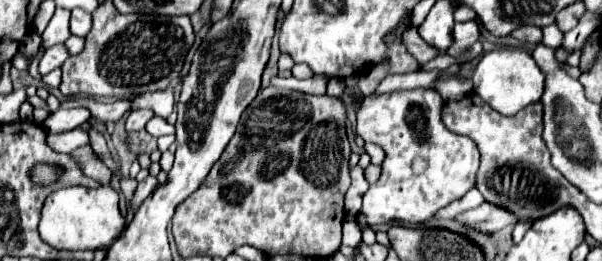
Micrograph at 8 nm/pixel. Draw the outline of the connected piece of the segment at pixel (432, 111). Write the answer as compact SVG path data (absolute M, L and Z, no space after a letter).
M433 88L419 90L397 90L387 94L371 94L361 102L357 112L357 134L365 142L375 142L385 150L385 160L381 164L379 180L363 196L361 212L367 216L367 224L415 224L431 218L439 208L461 198L475 184L475 174L479 168L479 150L473 140L447 130L441 122L443 98Z

